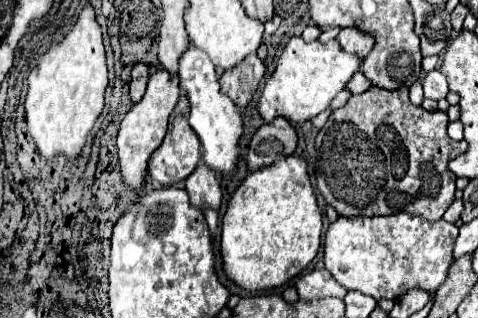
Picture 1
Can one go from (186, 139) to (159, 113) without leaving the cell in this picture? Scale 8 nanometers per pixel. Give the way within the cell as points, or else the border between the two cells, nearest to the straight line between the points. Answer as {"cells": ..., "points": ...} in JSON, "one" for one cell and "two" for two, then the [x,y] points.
{"cells":"two","points":[[149,160],[152,157],[153,151],[156,151],[157,147],[161,146],[168,131],[171,113],[183,93]]}

